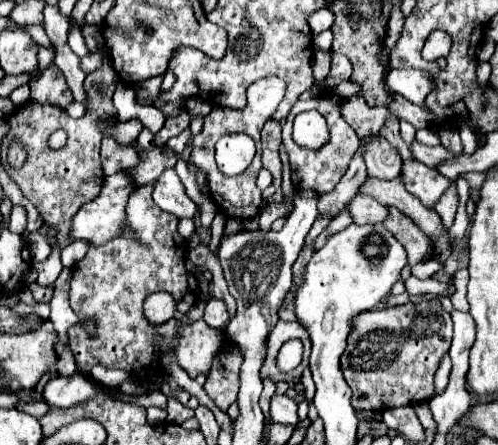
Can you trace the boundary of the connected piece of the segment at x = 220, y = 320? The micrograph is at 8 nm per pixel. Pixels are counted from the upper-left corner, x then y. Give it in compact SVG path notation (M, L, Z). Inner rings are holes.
M211 297L207 301L207 305L205 305L205 323L209 327L215 327L215 329L221 329L223 325L229 323L229 309L227 309L223 299Z

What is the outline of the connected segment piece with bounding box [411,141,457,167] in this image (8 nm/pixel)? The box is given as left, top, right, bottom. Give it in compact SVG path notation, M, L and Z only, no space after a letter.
M417 141L411 145L411 153L413 153L415 161L421 161L421 163L431 165L431 167L437 167L443 161L457 157L453 151L449 151L445 147L425 147L425 145L419 145Z

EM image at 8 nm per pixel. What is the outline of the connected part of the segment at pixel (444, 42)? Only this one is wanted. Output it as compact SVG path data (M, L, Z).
M435 30L430 34L422 49L422 57L427 61L435 61L439 57L446 57L451 45L452 41L448 34Z

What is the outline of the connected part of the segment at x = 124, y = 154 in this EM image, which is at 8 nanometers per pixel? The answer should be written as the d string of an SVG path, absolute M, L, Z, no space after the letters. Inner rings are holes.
M105 135L101 147L101 161L103 161L105 175L113 175L117 171L139 165L139 155L133 147L119 145L111 135Z

